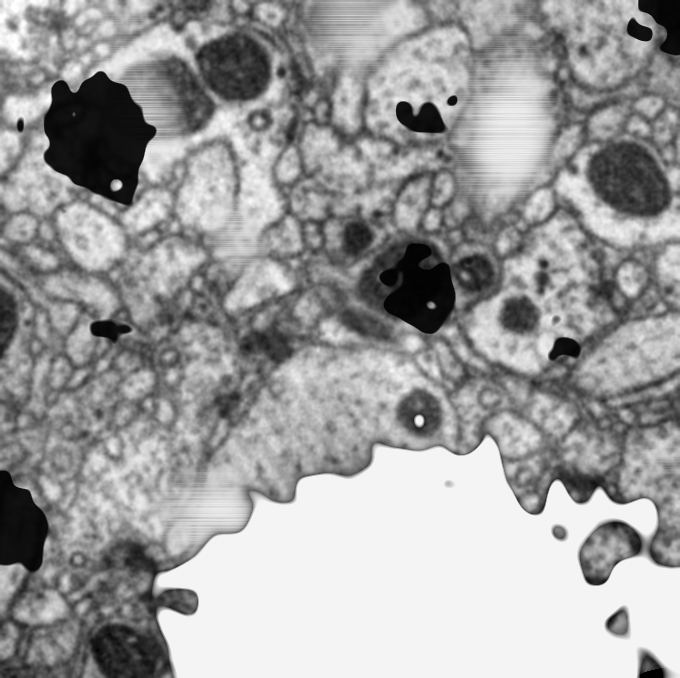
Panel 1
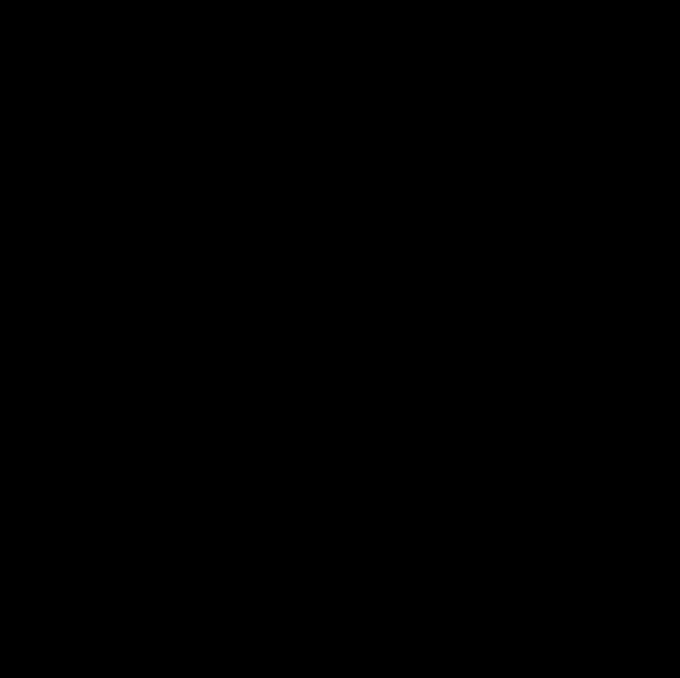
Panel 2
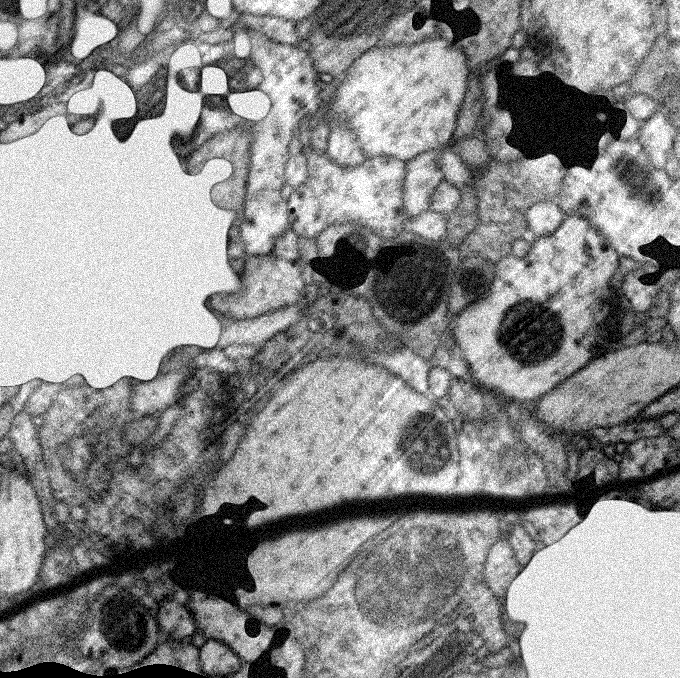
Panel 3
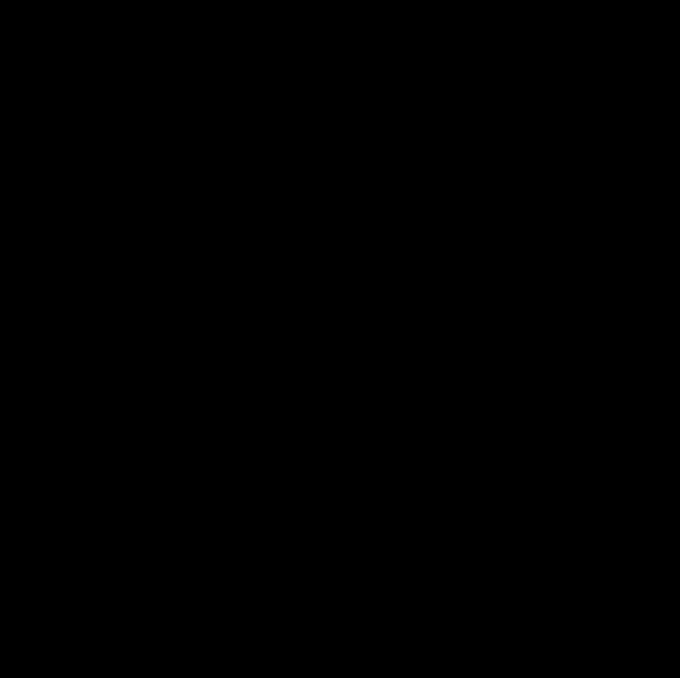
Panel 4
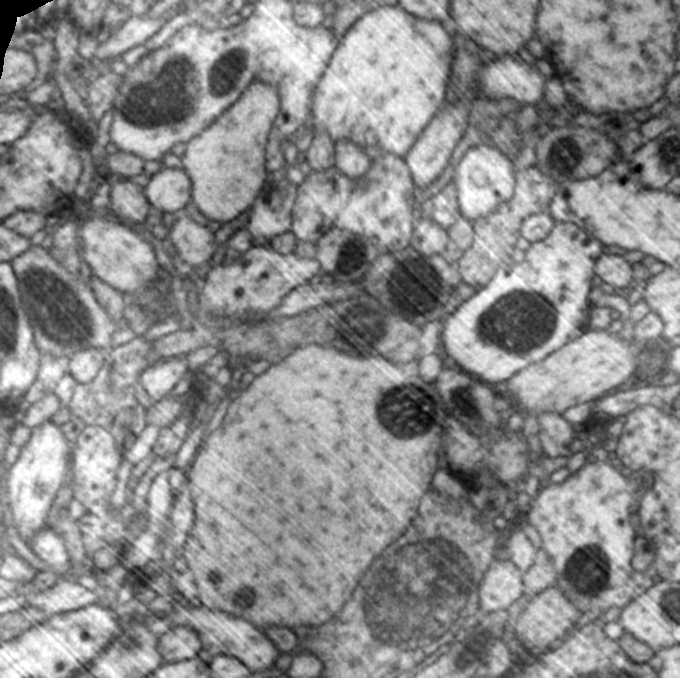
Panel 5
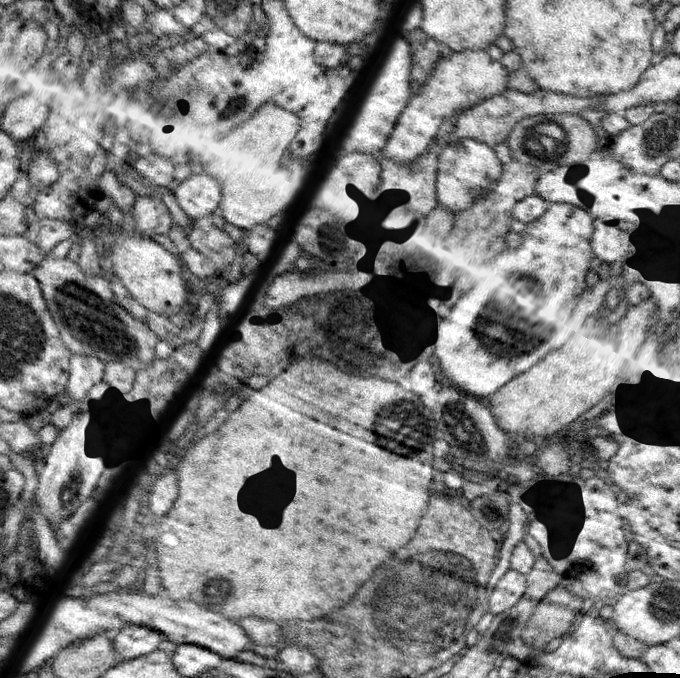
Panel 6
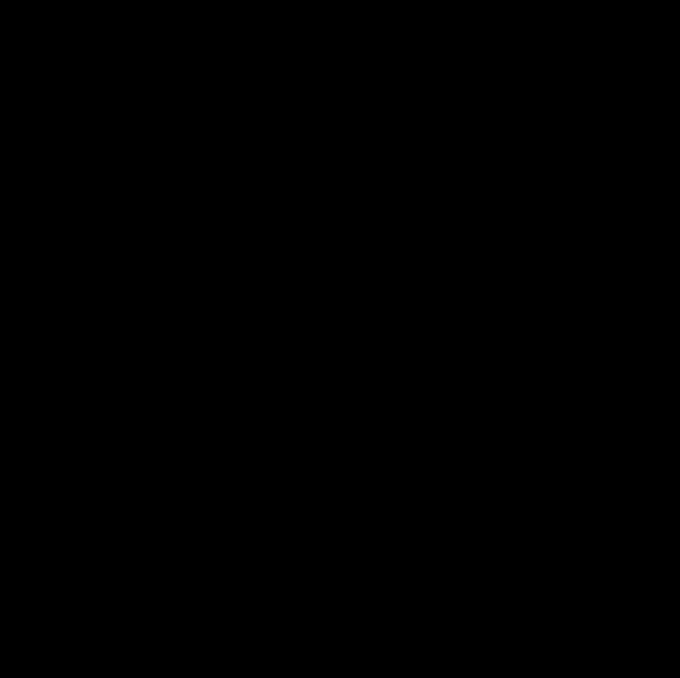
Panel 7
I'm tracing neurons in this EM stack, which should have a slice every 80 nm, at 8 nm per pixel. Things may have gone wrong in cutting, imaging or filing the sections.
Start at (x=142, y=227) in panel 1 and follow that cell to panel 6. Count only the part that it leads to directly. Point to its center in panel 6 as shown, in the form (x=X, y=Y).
(x=199, y=196)

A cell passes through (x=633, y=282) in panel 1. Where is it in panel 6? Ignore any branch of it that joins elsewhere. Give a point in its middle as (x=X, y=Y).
(x=611, y=245)

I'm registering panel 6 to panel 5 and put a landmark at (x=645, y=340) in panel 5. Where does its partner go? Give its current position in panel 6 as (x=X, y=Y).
(x=634, y=333)

